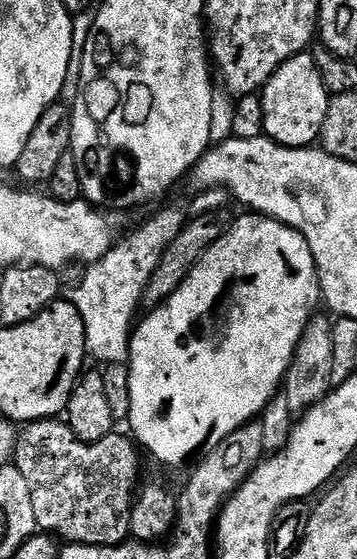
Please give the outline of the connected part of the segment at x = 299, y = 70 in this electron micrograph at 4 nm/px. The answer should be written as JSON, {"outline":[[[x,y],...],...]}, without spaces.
{"outline":[[[302,52],[286,60],[265,83],[260,98],[264,137],[291,148],[312,147],[318,141],[331,95],[325,89],[312,53]]]}

